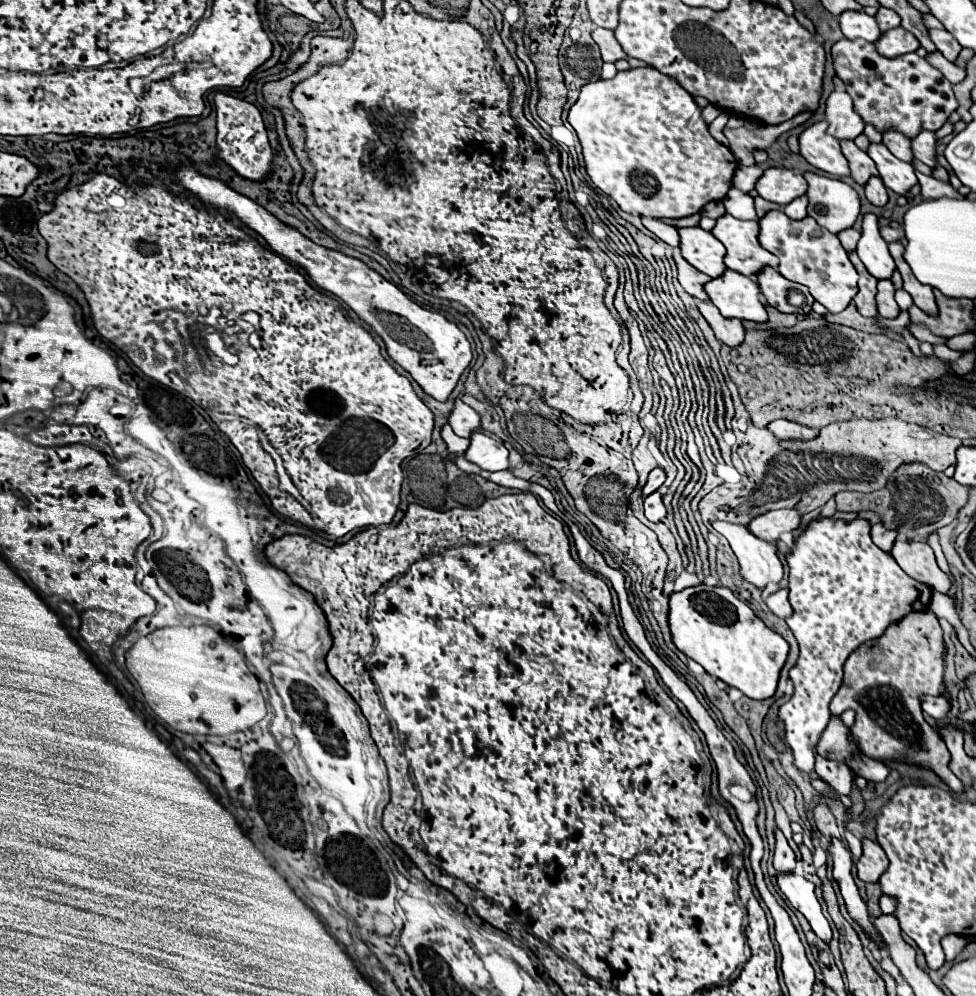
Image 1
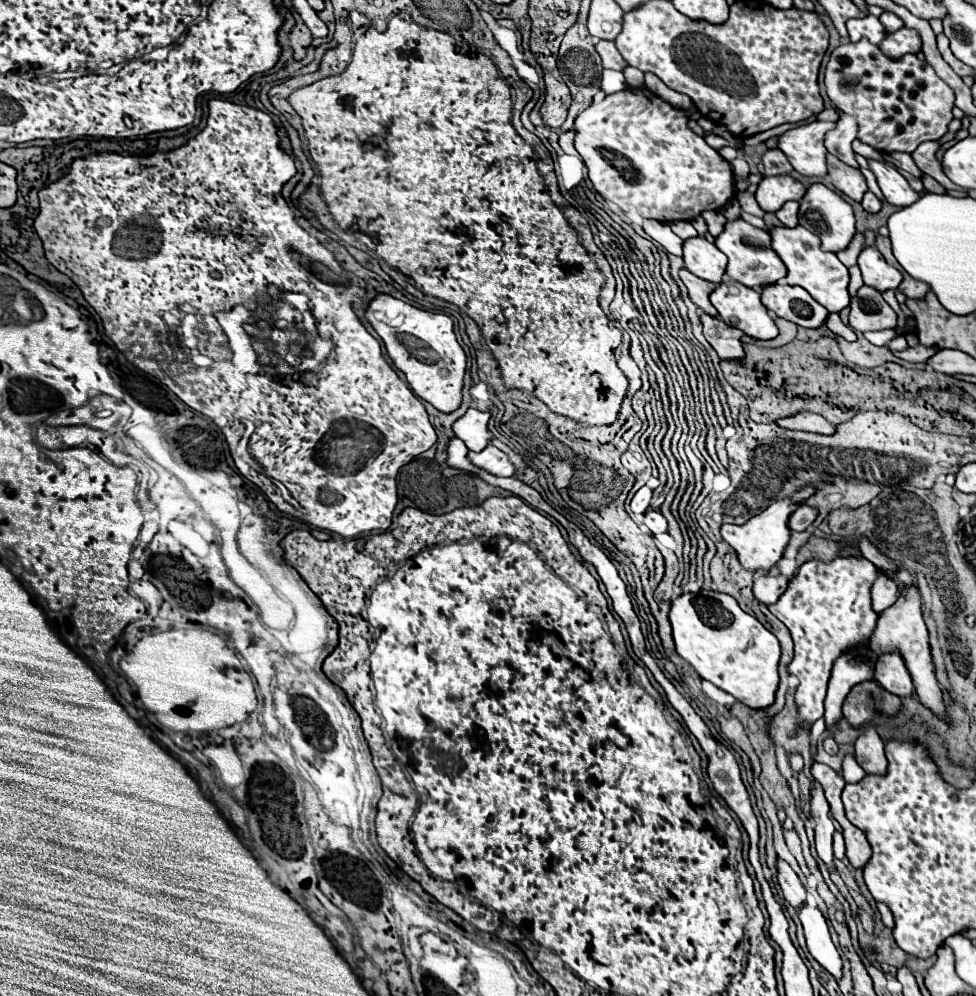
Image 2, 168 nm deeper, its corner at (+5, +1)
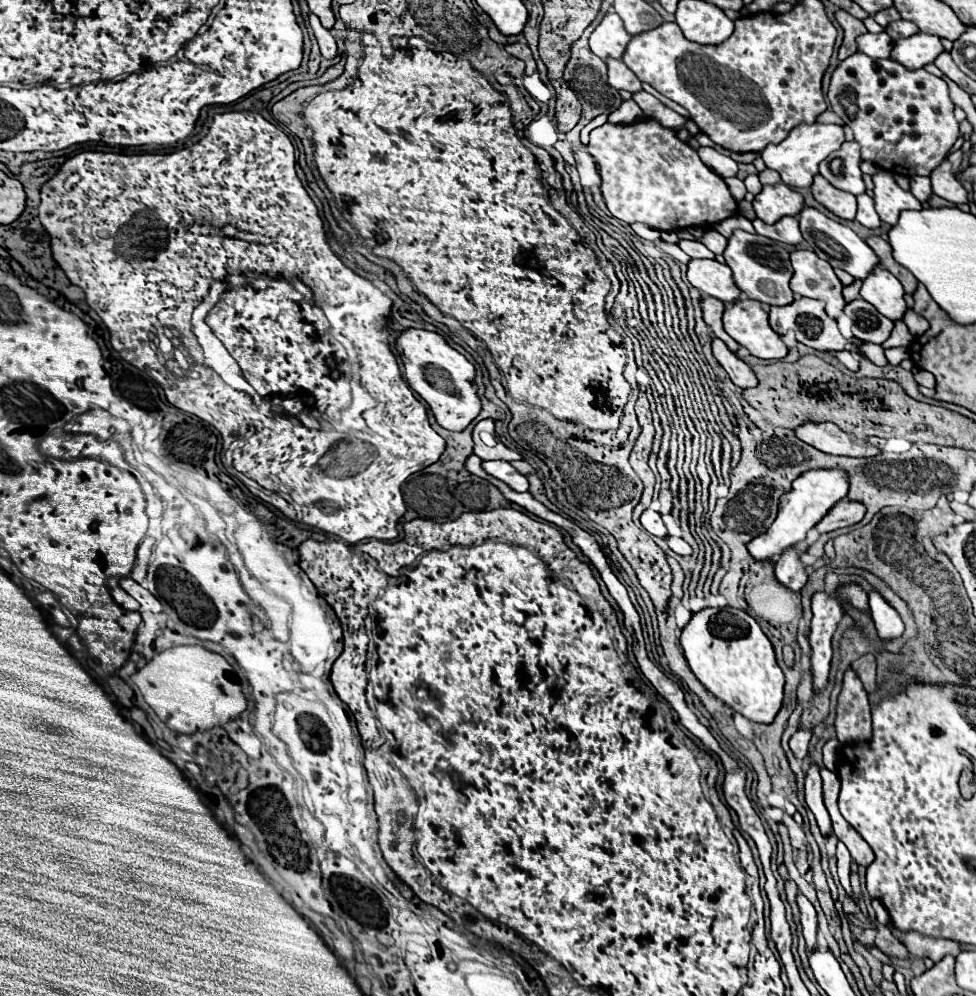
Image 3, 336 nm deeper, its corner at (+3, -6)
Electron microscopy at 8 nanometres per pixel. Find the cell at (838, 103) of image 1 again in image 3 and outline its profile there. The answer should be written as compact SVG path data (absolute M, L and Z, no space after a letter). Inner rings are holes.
M845 140L839 150L829 154L829 158L821 162L819 172L825 178L829 178L829 182L833 182L833 186L837 186L839 190L849 190L851 194L859 196L865 192L865 182L861 178L859 160L861 160L859 144L855 140L851 142ZM833 162L839 162L839 166L833 168Z

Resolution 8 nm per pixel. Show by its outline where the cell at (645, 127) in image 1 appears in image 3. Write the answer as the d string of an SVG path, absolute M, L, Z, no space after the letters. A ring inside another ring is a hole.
M643 118L633 124L611 124L591 130L587 152L595 158L601 176L601 194L609 212L627 222L643 222L657 230L685 230L689 226L713 226L737 212L737 202L731 196L725 180L701 162L697 150L677 138L677 130L661 126L655 118Z

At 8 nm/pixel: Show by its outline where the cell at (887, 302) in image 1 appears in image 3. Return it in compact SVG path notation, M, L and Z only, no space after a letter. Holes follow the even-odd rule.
M863 298L849 302L845 314L853 320L853 336L859 340L883 344L893 330L893 322Z

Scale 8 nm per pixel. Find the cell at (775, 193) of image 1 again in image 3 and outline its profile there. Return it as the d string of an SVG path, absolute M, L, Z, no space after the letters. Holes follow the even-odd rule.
M783 182L775 186L763 186L753 200L753 210L763 222L775 224L783 216L799 214L803 210L803 196Z

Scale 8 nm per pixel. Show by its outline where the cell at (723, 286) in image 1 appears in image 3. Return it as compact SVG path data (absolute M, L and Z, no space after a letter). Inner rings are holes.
M737 300L723 312L723 326L741 346L763 360L779 360L787 354L787 346L771 328L767 312L757 300Z

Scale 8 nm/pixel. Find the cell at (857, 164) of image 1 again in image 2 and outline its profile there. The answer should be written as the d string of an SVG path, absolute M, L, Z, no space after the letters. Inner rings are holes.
M827 155L827 175L831 179L831 185L853 201L861 201L863 193L867 191L867 183L865 183L865 177L861 175L861 171L847 167L833 155Z

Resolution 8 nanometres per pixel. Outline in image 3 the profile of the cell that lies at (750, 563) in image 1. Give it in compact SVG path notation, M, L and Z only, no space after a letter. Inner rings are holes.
M809 470L801 474L793 482L793 490L785 492L779 502L779 514L775 522L769 526L769 530L751 542L747 542L747 550L755 560L777 560L785 550L789 550L793 544L799 544L805 540L807 532L827 514L839 500L847 496L849 484L845 480L843 470Z

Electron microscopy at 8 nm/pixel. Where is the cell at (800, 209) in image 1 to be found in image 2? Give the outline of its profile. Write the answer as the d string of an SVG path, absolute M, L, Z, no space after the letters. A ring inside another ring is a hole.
M789 201L789 203L785 203L775 215L777 215L777 219L779 219L785 227L795 227L795 225L797 225L797 211L799 211L799 203L797 203L797 201Z

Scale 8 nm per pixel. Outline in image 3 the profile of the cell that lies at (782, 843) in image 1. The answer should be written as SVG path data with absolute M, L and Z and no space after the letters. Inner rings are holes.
M801 892L797 894L797 906L799 906L799 912L801 912L801 926L803 926L803 936L805 936L805 942L807 942L807 950L813 950L815 944L817 944L817 940L815 940L815 934L817 934L815 908L809 902L809 898L803 896Z

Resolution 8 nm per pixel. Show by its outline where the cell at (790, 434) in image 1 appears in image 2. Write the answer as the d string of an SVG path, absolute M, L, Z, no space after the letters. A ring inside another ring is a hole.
M803 411L785 419L777 421L779 427L785 429L799 429L799 431L811 431L811 433L819 433L819 435L833 435L835 433L835 425L831 425L823 415L811 413L811 411Z

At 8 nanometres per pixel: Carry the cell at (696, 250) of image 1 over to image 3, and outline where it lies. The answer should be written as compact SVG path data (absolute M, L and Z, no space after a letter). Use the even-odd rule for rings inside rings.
M705 258L689 260L687 280L703 294L719 298L725 304L735 302L741 294L741 290L737 290L735 282L731 278L729 266L721 264L717 260L705 260Z

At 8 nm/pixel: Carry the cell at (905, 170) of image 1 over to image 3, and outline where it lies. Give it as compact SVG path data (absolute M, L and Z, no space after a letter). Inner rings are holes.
M879 172L873 176L875 182L875 208L883 222L895 224L899 220L901 210L921 210L923 204L903 188L897 186L889 172Z

